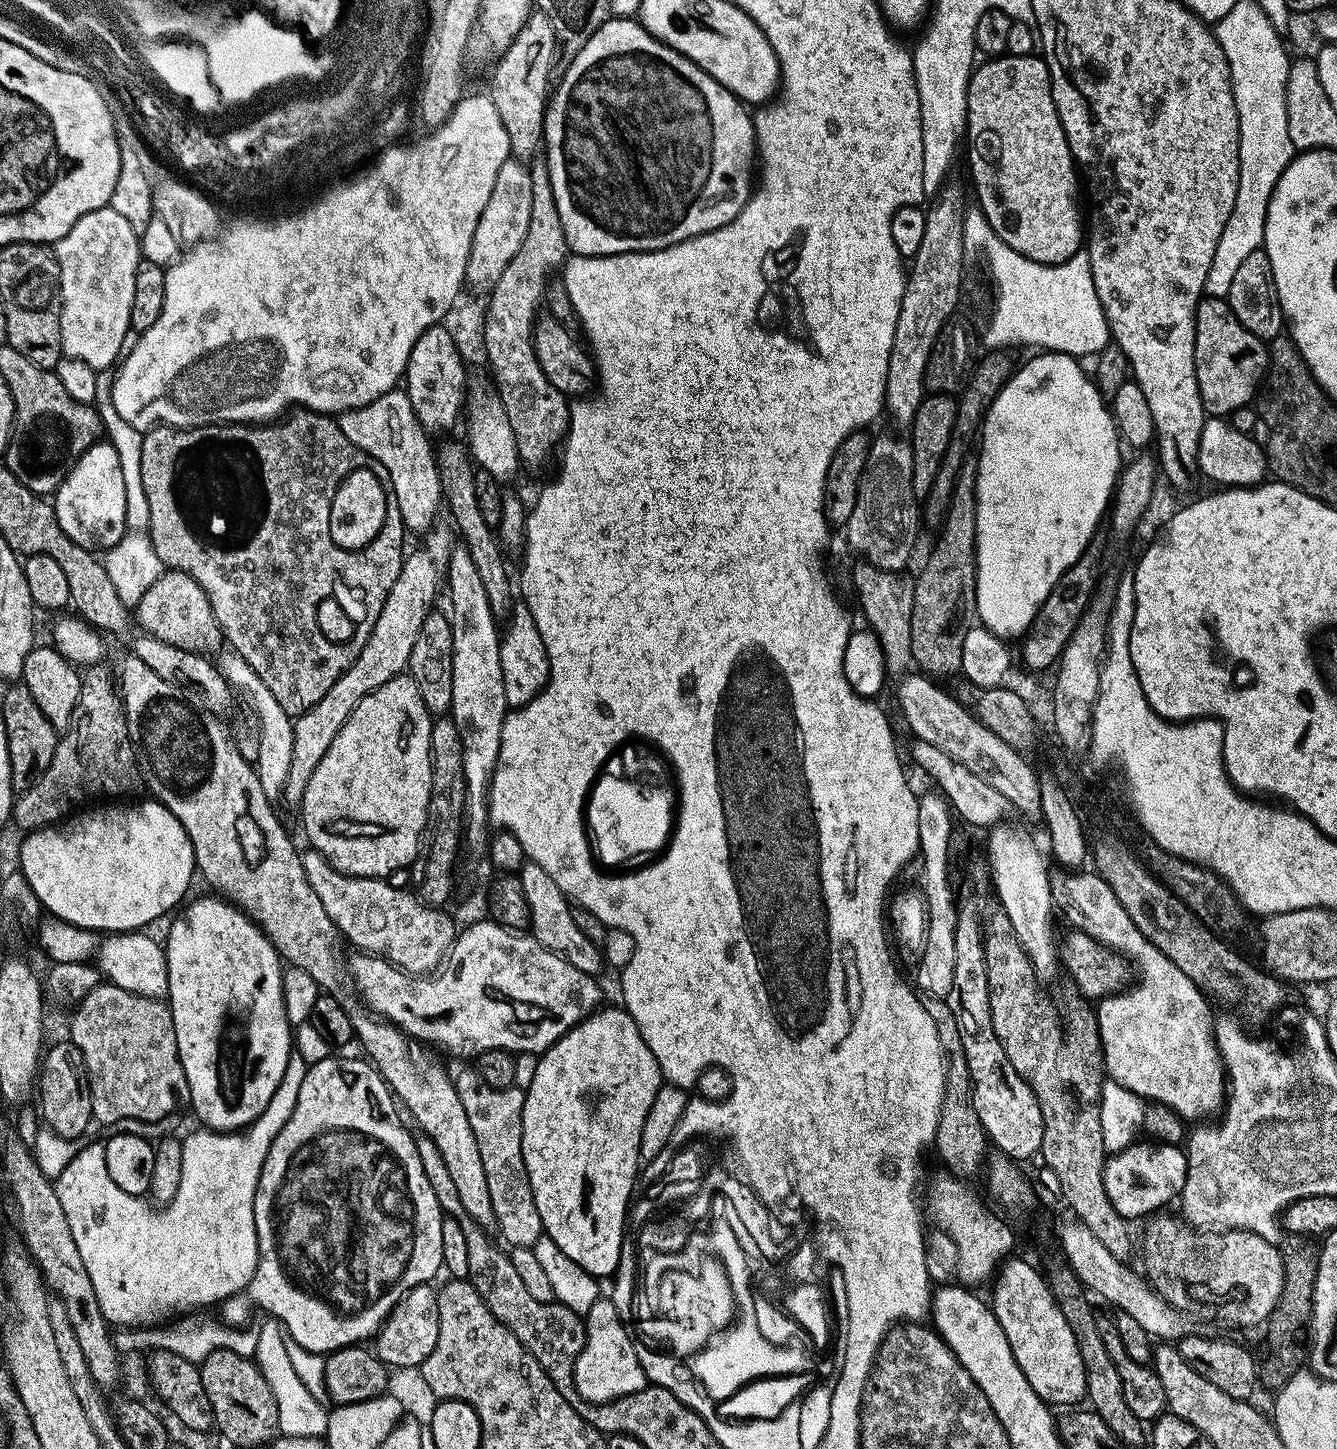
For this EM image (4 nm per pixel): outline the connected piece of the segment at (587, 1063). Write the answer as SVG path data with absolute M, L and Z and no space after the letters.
M607 1006L601 1007L599 1010L592 1013L591 1016L585 1016L580 1023L576 1024L566 1033L561 1040L554 1042L545 1052L539 1053L536 1061L536 1069L533 1072L532 1081L527 1086L524 1094L524 1109L522 1110L522 1158L526 1162L526 1170L528 1171L528 1177L530 1178L530 1190L534 1194L534 1206L538 1206L538 1218L542 1218L542 1226L544 1227L544 1235L548 1236L554 1242L554 1246L558 1246L558 1250L562 1250L562 1254L566 1254L566 1258L570 1258L570 1262L578 1262L578 1266L582 1266L582 1270L586 1270L591 1276L597 1278L615 1277L616 1267L622 1263L620 1255L622 1254L622 1246L624 1245L624 1237L626 1235L626 1229L624 1229L624 1219L630 1216L630 1205L634 1200L634 1191L632 1187L638 1184L638 1173L642 1168L642 1157L640 1154L640 1139L642 1138L642 1122L646 1122L646 1114L650 1114L650 1106L654 1102L654 1098L658 1094L658 1090L662 1087L662 1073L658 1062L654 1058L654 1054L650 1054L650 1046L642 1038L640 1033L640 1027L634 1022L632 1015L627 1012L623 1007L617 1006L617 1008L607 1008Z

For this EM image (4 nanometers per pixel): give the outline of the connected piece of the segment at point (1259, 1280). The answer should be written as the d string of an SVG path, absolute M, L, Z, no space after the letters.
M1153 1215L1144 1228L1144 1269L1142 1269L1145 1277L1151 1280L1152 1276L1151 1283L1163 1296L1164 1301L1181 1314L1187 1314L1189 1317L1197 1316L1200 1320L1213 1320L1216 1324L1229 1324L1232 1328L1263 1325L1282 1294L1284 1267L1280 1248L1266 1242L1266 1238L1258 1238L1258 1234L1253 1232L1197 1230L1187 1219L1179 1215L1178 1217L1164 1215Z

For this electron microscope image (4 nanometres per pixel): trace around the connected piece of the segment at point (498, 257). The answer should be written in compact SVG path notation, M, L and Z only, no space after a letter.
M509 158L502 162L498 178L494 178L494 190L490 190L490 202L486 202L486 210L482 210L474 230L464 283L469 289L472 287L481 294L491 292L498 278L502 278L502 270L506 270L510 258L518 254L522 238L526 238L526 230L530 226L530 205L534 203L534 190L528 173L529 165L520 160L523 159Z

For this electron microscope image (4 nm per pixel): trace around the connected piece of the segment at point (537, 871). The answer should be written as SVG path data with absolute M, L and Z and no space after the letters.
M525 862L521 865L518 875L522 882L522 894L526 894L526 906L530 910L530 935L538 940L542 946L546 946L554 954L558 954L564 960L570 962L570 966L578 966L587 976L599 977L600 971L605 971L606 961L601 945L595 944L586 938L575 926L572 915L573 905L562 890L542 870L542 866Z

